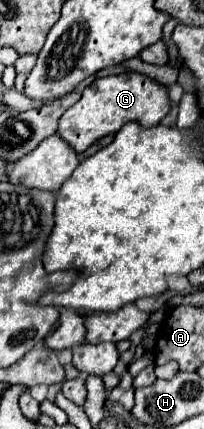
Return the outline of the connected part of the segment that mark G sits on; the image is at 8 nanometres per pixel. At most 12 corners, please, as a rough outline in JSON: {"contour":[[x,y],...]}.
{"contour":[[134,71],[92,81],[56,133],[80,155],[170,111],[164,85]]}

